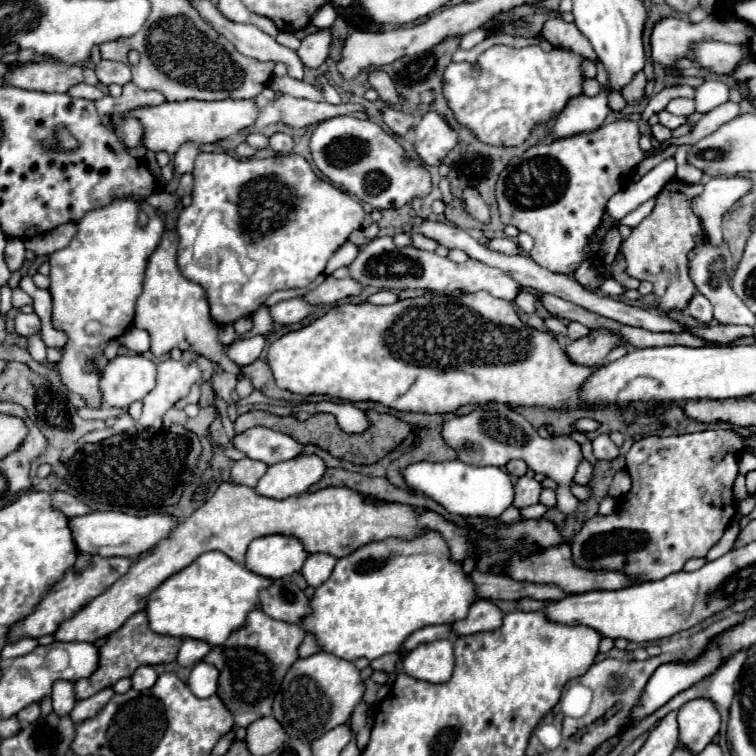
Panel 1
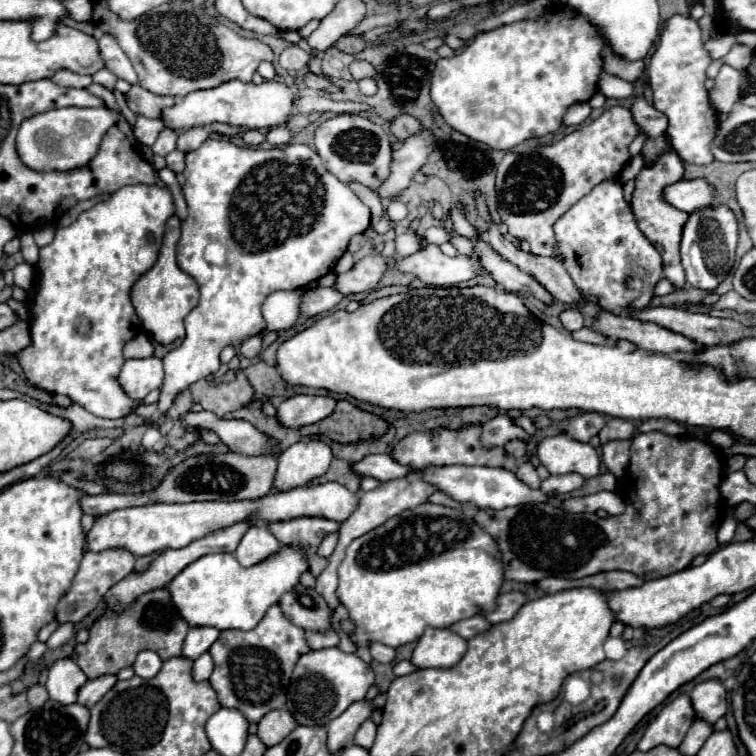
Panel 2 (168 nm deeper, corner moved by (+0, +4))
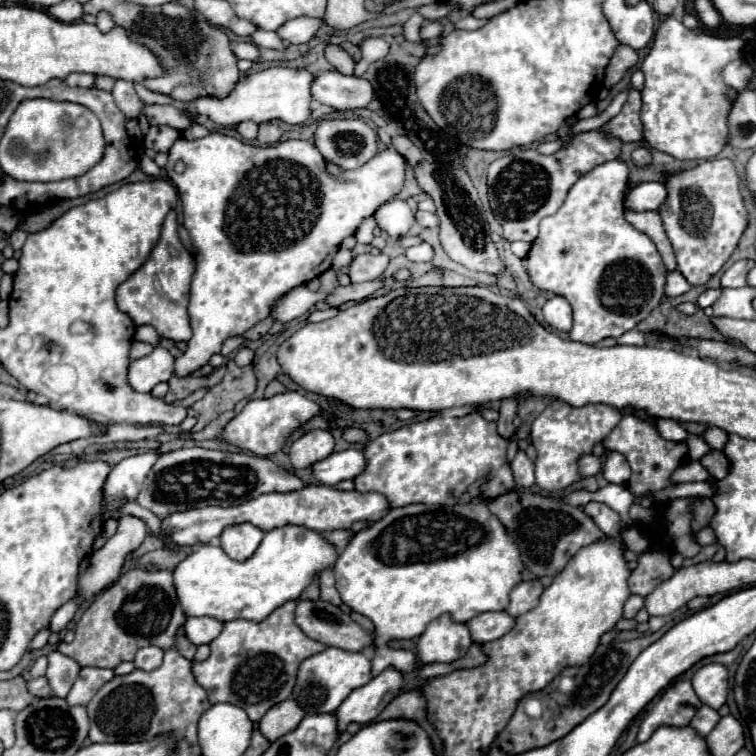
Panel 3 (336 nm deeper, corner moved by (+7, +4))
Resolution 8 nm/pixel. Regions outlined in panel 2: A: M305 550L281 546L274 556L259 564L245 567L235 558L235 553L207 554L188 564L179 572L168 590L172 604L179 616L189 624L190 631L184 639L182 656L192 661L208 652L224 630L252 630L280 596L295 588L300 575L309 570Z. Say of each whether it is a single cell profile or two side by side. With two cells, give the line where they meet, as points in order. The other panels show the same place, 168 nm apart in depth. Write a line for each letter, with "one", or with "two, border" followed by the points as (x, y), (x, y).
A: two, border (191, 627), (210, 625), (221, 630)

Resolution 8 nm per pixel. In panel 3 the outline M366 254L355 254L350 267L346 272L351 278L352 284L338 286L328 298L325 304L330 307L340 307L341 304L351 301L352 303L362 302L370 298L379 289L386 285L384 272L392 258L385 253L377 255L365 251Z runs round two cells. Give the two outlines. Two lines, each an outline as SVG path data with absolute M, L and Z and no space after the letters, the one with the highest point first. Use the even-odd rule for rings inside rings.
M365 251L366 254L355 254L354 260L351 261L350 267L346 272L351 278L352 283L364 283L368 280L376 280L376 278L384 277L385 269L392 258L385 253L377 255Z
M382 277L376 280L368 280L364 283L352 283L347 286L338 286L328 298L325 304L330 307L340 307L341 304L351 301L352 303L362 302L366 298L370 298L379 289L386 285L386 281Z

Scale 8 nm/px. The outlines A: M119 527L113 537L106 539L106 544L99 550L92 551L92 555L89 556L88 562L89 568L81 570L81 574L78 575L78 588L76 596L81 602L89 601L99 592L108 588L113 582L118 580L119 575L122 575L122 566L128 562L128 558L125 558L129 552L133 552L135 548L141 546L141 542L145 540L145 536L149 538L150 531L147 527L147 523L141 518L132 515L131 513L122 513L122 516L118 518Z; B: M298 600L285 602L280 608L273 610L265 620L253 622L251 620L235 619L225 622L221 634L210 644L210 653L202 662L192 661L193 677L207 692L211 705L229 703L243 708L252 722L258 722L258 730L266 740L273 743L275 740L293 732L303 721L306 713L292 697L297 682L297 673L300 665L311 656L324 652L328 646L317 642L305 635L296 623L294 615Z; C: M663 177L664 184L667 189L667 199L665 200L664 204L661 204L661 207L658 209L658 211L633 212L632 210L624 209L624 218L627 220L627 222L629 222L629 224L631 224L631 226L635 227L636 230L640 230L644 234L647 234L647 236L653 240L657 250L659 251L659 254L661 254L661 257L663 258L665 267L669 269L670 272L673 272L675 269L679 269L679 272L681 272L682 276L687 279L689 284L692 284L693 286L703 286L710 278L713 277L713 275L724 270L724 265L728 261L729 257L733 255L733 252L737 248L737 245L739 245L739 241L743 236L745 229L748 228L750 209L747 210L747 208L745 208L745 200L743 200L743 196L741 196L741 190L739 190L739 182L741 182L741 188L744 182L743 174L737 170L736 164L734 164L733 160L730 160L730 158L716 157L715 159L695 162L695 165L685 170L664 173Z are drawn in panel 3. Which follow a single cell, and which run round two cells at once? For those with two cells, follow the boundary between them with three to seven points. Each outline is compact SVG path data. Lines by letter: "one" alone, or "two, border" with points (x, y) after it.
A: one
B: two, border (291, 697), (289, 696), (279, 703), (275, 703), (257, 721)
C: two, border (658, 210), (660, 220), (675, 257), (677, 268)

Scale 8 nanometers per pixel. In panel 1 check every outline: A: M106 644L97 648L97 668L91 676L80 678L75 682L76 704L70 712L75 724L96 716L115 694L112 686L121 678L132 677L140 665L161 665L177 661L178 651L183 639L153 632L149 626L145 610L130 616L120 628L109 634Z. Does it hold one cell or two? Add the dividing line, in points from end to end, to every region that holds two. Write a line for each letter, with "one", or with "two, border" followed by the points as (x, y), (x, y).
A: two, border (110, 687), (104, 687), (92, 695), (77, 701)

